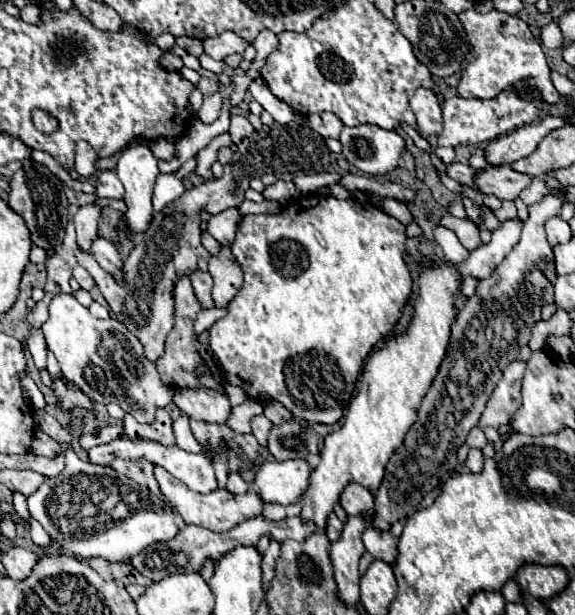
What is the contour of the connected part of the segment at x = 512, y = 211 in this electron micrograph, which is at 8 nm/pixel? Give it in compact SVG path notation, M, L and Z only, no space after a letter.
M503 201L503 207L495 211L497 219L499 221L507 221L507 219L513 219L517 217L517 209L515 209L515 203L513 201Z

